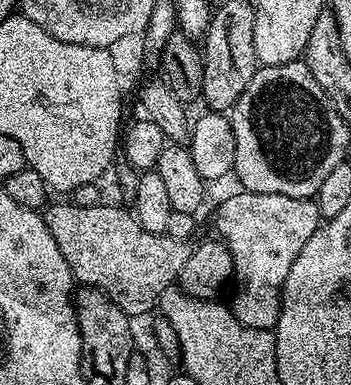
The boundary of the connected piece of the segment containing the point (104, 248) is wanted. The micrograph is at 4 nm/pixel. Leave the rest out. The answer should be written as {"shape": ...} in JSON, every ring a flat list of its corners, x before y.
{"shape":[[52,201,42,214,50,237,54,237,66,265,70,265,73,280,105,291,129,317,144,315,159,304,160,294,179,280,182,265,186,265,192,252,185,240,144,231,129,208,111,207,106,201,89,207,80,207,75,201]]}

